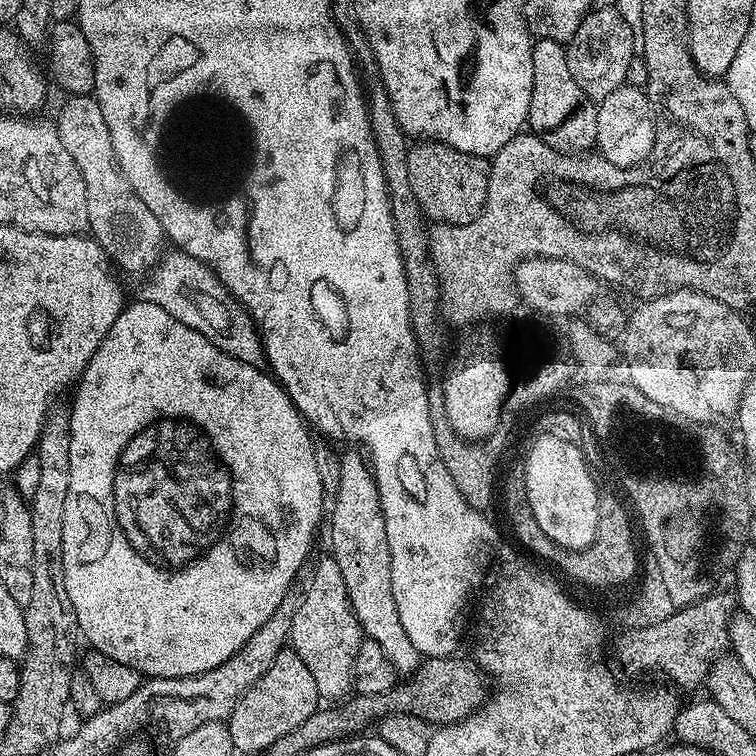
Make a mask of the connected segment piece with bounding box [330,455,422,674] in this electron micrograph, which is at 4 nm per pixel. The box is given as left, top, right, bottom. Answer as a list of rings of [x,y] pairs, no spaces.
[[[363,455],[348,456],[345,460],[343,457],[339,465],[338,498],[330,506],[330,556],[336,560],[342,572],[349,605],[365,637],[382,646],[382,654],[390,658],[397,674],[411,674],[420,667],[422,657],[414,642],[410,642],[402,626],[402,618],[398,618],[398,602],[394,602],[394,586],[390,578],[390,542],[386,542],[386,524],[376,480]]]

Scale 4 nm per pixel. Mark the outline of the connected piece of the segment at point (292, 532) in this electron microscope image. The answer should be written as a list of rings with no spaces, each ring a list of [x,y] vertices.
[[[143,298],[137,300],[137,304],[129,303],[118,314],[114,326],[110,328],[110,334],[106,334],[102,346],[98,346],[94,358],[90,358],[86,370],[80,375],[74,388],[76,397],[73,398],[72,404],[70,403],[72,414],[70,418],[70,430],[72,431],[70,434],[70,494],[66,494],[66,514],[62,522],[62,566],[66,574],[66,594],[70,594],[70,602],[74,602],[74,614],[78,618],[80,636],[83,639],[88,639],[95,651],[114,658],[114,662],[122,662],[122,666],[130,666],[144,678],[153,676],[182,678],[183,676],[202,674],[206,670],[214,670],[214,666],[222,666],[222,662],[226,662],[226,658],[238,654],[238,650],[242,650],[242,646],[246,646],[246,642],[250,642],[250,638],[258,630],[258,626],[262,626],[262,622],[266,622],[266,618],[270,618],[270,614],[274,614],[274,610],[278,610],[278,606],[289,595],[288,587],[295,582],[296,574],[312,550],[312,539],[316,536],[316,527],[319,526],[320,519],[323,516],[325,519],[326,505],[322,490],[322,478],[318,474],[318,462],[314,462],[317,445],[312,444],[313,433],[300,411],[294,406],[292,399],[288,397],[287,390],[277,382],[275,376],[261,370],[255,364],[247,364],[230,354],[226,354],[221,348],[214,346],[214,342],[210,342],[202,334],[198,334],[198,330],[190,330],[190,326],[182,325],[177,318],[172,318],[170,314],[166,314],[166,310],[162,310],[162,306],[152,304]]]

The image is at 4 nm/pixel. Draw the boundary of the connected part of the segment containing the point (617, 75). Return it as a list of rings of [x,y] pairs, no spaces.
[[[596,6],[582,18],[574,38],[566,47],[574,82],[582,86],[589,100],[599,102],[614,94],[614,90],[625,87],[631,62],[638,52],[638,40],[633,25],[632,28],[628,25],[627,18],[618,9]]]

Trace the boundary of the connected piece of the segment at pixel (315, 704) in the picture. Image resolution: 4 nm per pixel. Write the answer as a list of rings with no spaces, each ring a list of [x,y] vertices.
[[[290,646],[274,658],[270,670],[246,690],[246,694],[234,706],[234,710],[226,721],[230,730],[230,738],[234,742],[237,753],[260,752],[267,753],[269,748],[278,742],[278,738],[286,738],[290,730],[298,730],[310,714],[314,714],[322,704],[322,698],[318,694],[318,685],[315,684],[310,669],[306,662],[298,658],[298,654]]]

